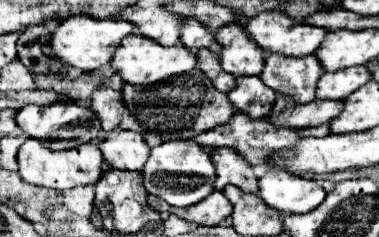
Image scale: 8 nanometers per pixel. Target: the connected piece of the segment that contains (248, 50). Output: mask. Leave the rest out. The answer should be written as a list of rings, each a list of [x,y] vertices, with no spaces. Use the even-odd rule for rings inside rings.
[[[230,23],[216,33],[218,43],[222,45],[220,61],[222,69],[232,75],[260,75],[264,69],[264,49],[248,37],[248,31],[240,23]]]

